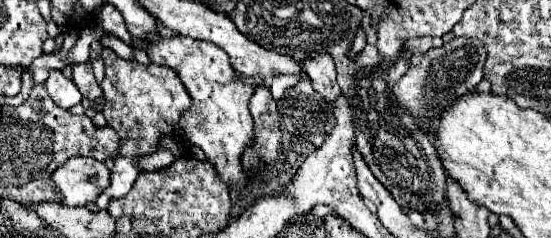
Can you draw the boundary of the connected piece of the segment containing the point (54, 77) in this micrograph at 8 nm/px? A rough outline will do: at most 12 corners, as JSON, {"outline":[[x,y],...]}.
{"outline":[[60,70],[44,82],[50,98],[64,110],[80,104],[82,94]]}

